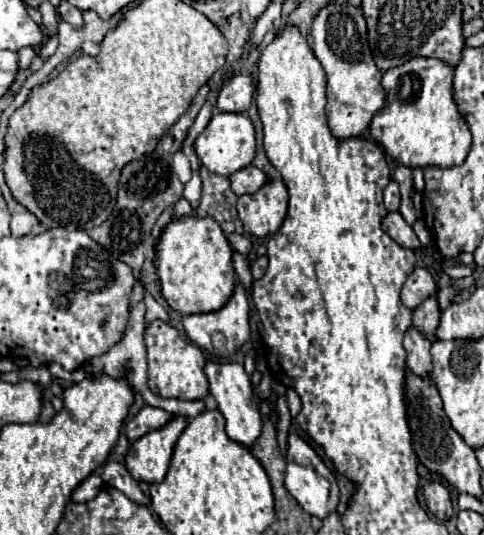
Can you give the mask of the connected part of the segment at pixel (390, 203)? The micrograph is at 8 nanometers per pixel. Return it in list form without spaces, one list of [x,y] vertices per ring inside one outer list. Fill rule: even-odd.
[[[390,180],[390,184],[384,188],[384,206],[388,212],[398,210],[398,206],[400,206],[400,190],[398,190],[396,180]]]

